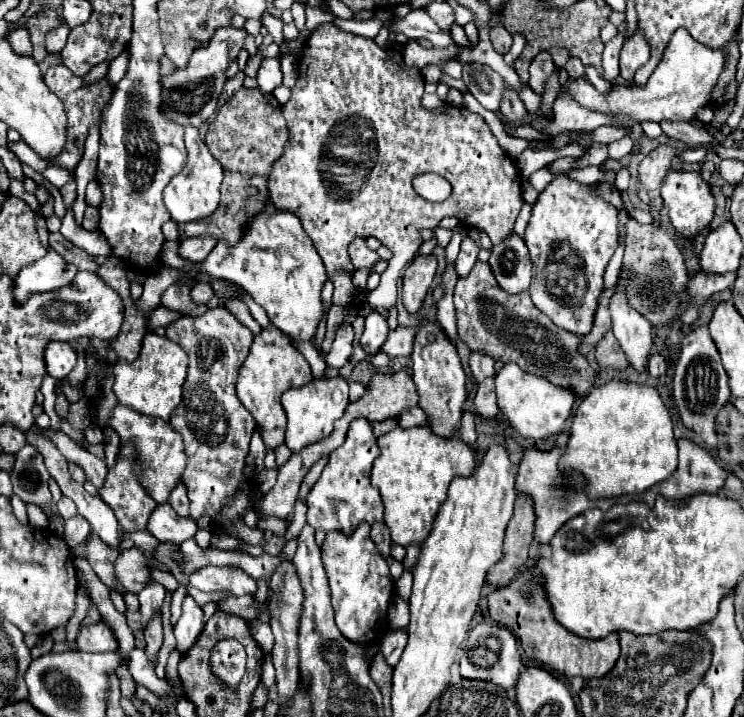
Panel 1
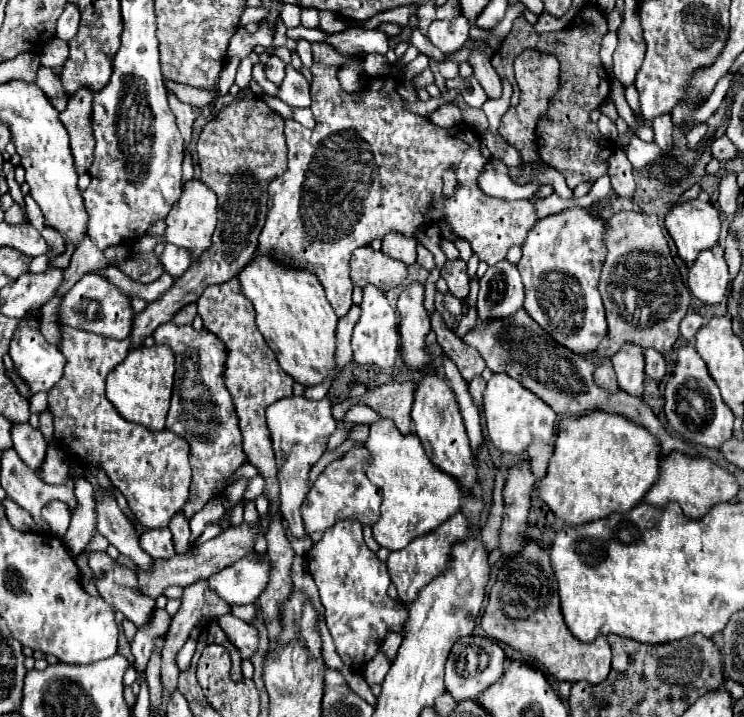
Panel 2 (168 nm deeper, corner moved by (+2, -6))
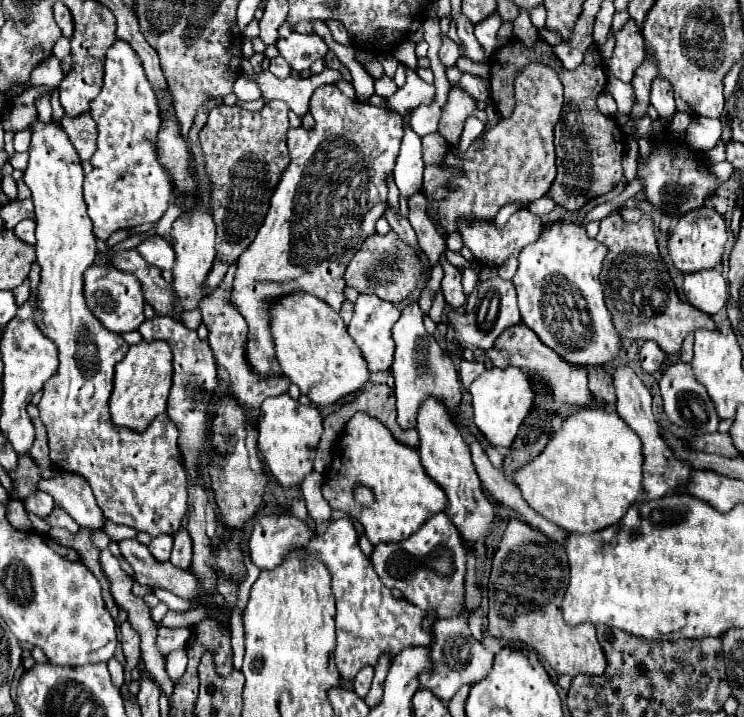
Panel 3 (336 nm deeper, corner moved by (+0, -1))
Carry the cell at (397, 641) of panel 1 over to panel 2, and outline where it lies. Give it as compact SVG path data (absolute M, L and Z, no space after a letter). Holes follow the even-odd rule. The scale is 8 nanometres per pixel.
M379 651L375 655L375 659L371 659L367 665L365 665L365 671L363 671L363 677L367 681L367 685L377 685L377 683L383 683L387 671L389 671L391 663L387 663L387 659L383 659L383 653Z

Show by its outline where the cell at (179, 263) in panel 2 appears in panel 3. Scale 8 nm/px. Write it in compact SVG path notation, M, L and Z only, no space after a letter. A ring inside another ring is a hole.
M149 236L145 242L137 246L137 252L153 266L161 270L171 270L175 262L175 250L173 244L167 242L161 236Z

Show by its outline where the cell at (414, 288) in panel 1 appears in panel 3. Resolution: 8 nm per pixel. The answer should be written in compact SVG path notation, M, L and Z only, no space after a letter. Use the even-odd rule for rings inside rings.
M419 302L407 304L407 308L401 312L401 318L393 326L393 340L395 340L395 362L391 366L395 376L395 396L397 396L397 422L401 428L415 426L415 416L419 410L419 404L427 396L435 396L445 402L445 406L455 412L459 400L461 400L461 386L459 376L455 370L455 364L449 356L443 354L437 340L425 330L423 324L425 314L419 308Z

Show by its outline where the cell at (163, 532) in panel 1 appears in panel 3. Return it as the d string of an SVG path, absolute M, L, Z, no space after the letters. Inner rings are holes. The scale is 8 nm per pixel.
M161 534L161 536L155 536L149 544L149 550L151 554L161 560L161 562L167 562L169 556L171 556L171 548L173 548L173 536L171 534Z

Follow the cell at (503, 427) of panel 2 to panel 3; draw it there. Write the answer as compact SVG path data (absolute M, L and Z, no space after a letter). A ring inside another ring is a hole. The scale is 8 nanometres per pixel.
M489 368L471 384L469 392L473 396L477 428L493 446L509 448L525 418L533 410L533 402L537 396L533 384L529 382L529 376L523 374L519 368Z

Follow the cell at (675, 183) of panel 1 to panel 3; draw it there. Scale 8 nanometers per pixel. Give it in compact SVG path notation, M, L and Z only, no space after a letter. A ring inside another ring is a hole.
M693 210L691 214L681 216L675 230L669 234L669 254L673 264L683 274L697 272L703 268L715 268L721 262L725 240L727 240L727 230L721 214L713 212L713 216L701 216L699 210Z

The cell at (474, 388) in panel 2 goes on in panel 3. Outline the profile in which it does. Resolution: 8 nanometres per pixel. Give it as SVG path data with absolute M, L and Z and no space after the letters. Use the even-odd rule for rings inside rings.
M461 360L461 366L459 366L459 374L461 374L461 384L465 388L471 386L471 382L481 376L485 370L485 364L483 362L467 362L467 360Z

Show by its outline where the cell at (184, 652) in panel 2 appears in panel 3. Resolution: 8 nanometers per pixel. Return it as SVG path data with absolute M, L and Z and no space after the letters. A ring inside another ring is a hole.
M173 650L167 656L167 674L173 676L173 680L179 680L183 676L185 668L187 668L187 654L185 654L185 650Z

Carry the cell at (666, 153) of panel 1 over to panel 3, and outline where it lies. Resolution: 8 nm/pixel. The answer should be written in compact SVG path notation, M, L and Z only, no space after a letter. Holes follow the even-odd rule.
M655 78L651 86L651 104L659 112L661 118L671 118L675 114L673 88L665 78Z

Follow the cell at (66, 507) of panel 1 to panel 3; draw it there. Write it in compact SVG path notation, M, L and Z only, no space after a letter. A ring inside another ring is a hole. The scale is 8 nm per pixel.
M35 492L29 498L25 498L25 508L33 512L39 518L45 518L55 506L55 500L47 492Z

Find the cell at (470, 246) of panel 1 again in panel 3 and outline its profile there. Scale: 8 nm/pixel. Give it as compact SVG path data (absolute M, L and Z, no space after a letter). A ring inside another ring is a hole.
M443 262L443 270L445 270L445 276L441 282L441 290L445 294L445 300L453 308L459 308L465 304L465 292L461 286L461 272L459 272L459 268L455 268L449 262Z

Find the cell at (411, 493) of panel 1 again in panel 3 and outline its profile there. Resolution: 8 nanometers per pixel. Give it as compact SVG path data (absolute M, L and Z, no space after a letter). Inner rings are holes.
M355 414L347 422L325 474L323 498L327 498L333 510L349 512L359 520L371 544L401 542L417 532L427 518L445 510L445 494L441 494L441 486L425 474L419 462L419 450L397 442L397 438L393 438L377 418L369 418L369 414ZM355 482L375 492L375 502L371 506L354 501Z

